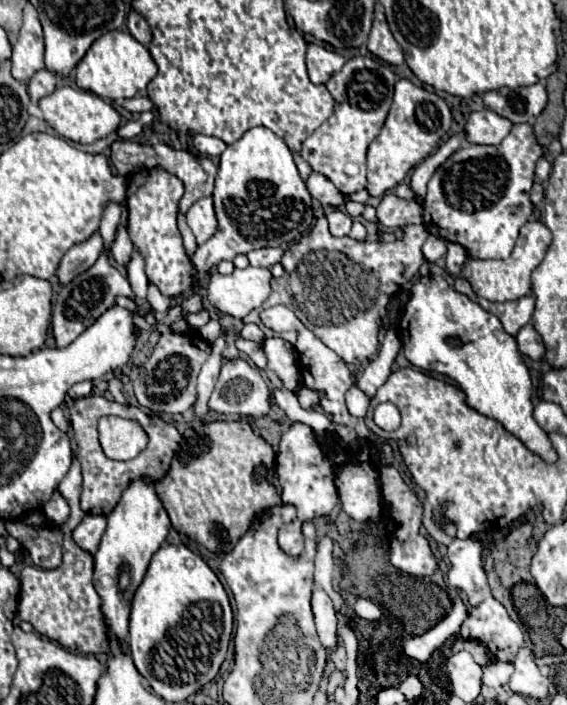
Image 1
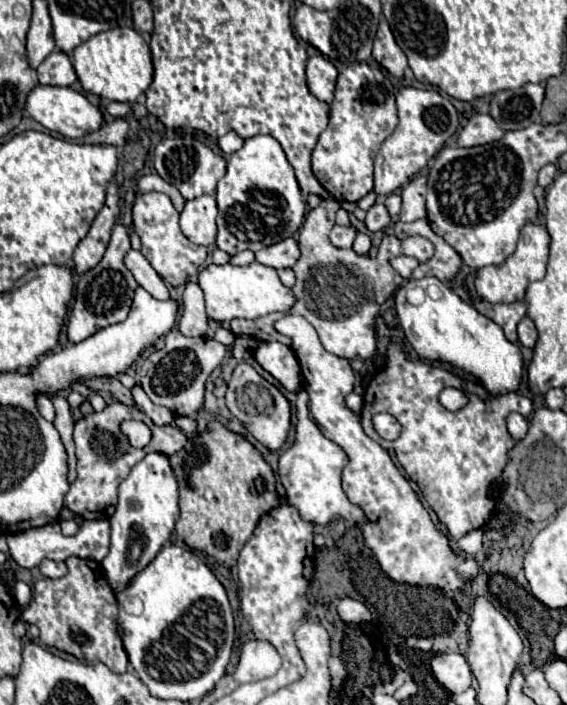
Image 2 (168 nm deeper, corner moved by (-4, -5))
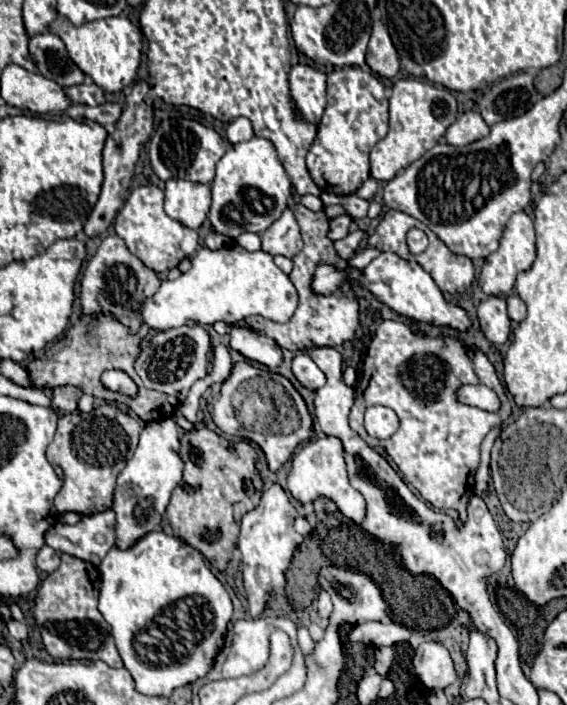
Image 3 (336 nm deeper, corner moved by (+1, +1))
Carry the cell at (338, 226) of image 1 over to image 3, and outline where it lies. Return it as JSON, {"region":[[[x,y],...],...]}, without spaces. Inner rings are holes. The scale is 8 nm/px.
{"region":[[[338,216],[338,218],[330,220],[330,232],[328,232],[330,240],[344,238],[344,236],[348,234],[348,224],[350,224],[350,222],[352,222],[352,220],[350,220],[348,216]]]}

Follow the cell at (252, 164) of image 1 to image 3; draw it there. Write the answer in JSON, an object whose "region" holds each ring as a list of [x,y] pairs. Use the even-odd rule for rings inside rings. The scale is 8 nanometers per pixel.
{"region":[[[254,136],[248,142],[234,144],[216,164],[216,178],[212,182],[210,222],[216,232],[238,238],[242,232],[264,232],[290,200],[290,178],[278,160],[276,148],[266,138]]]}

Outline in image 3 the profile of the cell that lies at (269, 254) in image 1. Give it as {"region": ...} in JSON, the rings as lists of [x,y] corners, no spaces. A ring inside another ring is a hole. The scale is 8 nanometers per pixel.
{"region":[[[286,208],[282,218],[278,218],[278,222],[274,222],[274,226],[262,234],[262,250],[272,256],[282,254],[286,258],[292,258],[302,250],[300,230],[290,208]]]}

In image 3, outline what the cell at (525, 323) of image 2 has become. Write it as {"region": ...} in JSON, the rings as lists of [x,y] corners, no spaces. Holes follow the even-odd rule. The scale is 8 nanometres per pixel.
{"region":[[[516,292],[506,298],[506,306],[508,306],[508,316],[514,322],[522,322],[526,318],[526,304],[522,302],[522,298],[518,298]]]}

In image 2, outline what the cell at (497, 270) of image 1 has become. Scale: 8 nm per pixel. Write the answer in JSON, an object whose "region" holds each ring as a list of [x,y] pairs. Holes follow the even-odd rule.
{"region":[[[527,224],[521,230],[521,240],[517,244],[517,250],[499,266],[485,266],[479,268],[475,274],[475,290],[481,296],[481,300],[497,304],[497,302],[517,302],[525,300],[527,284],[541,280],[545,276],[545,266],[549,260],[549,232],[539,224]]]}

